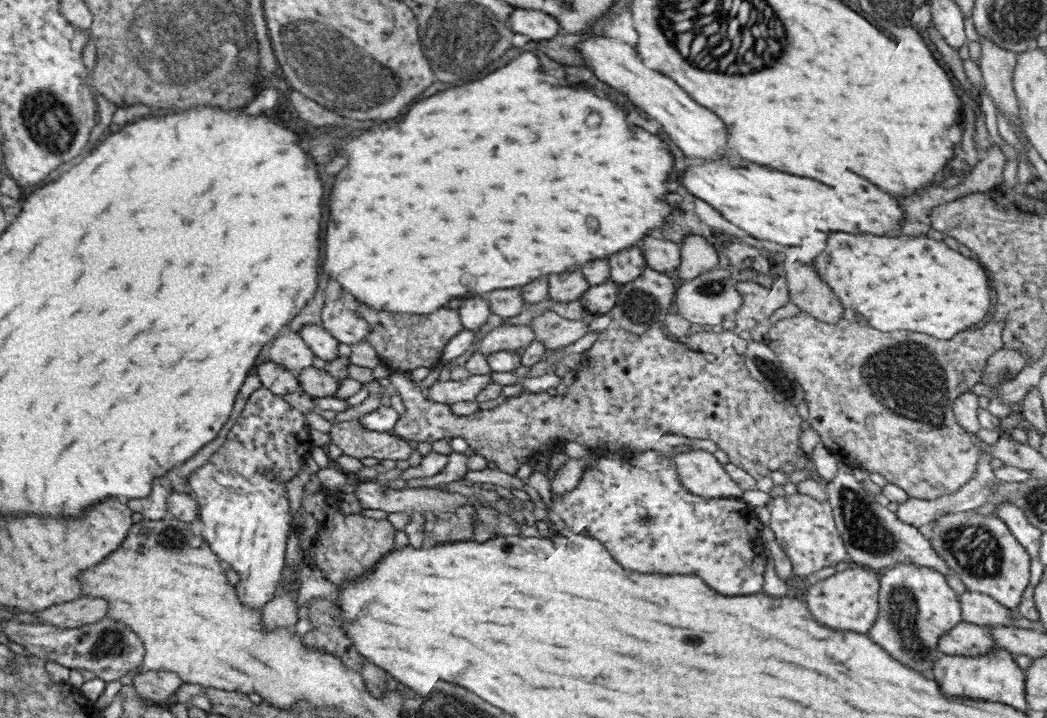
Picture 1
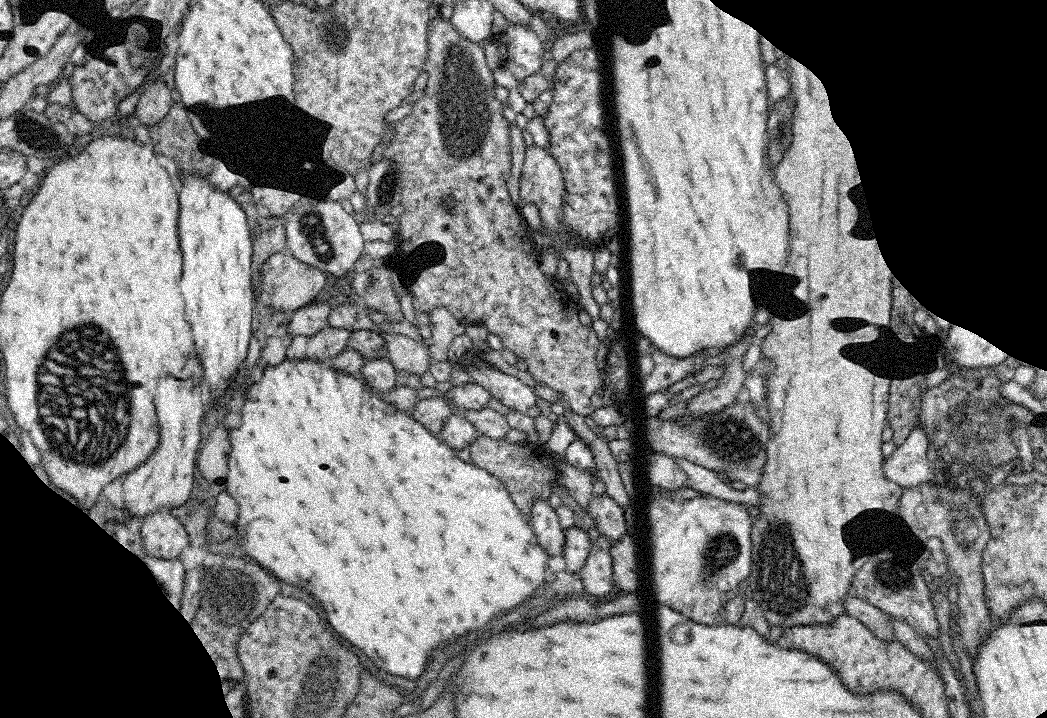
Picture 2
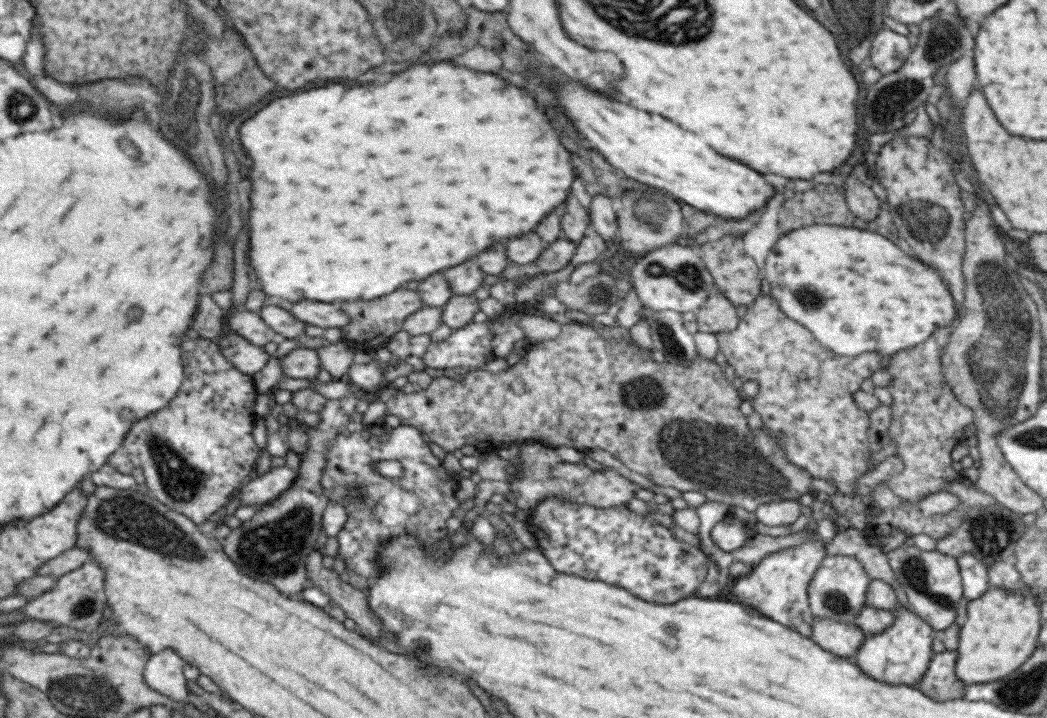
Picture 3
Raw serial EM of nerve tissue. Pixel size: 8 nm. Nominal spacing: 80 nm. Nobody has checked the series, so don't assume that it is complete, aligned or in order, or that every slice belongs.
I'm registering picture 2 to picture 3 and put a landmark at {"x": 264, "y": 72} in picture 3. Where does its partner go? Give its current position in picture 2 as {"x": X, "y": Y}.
{"x": 356, "y": 691}

